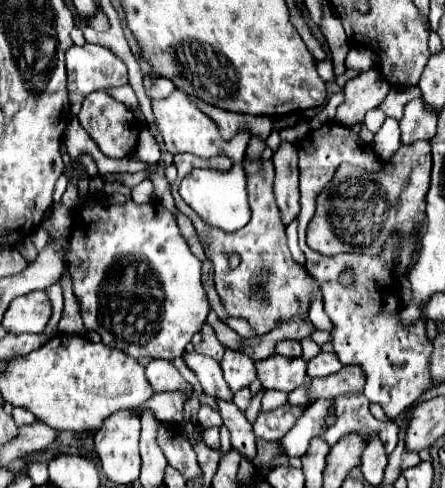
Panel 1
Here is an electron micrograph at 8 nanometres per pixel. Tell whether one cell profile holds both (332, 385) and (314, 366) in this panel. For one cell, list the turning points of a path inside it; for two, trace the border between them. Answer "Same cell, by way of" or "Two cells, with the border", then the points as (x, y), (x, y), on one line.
Two cells, with the border (309, 380), (324, 379), (324, 377), (335, 375), (337, 372), (339, 372), (339, 370), (341, 370), (341, 368), (344, 367)

